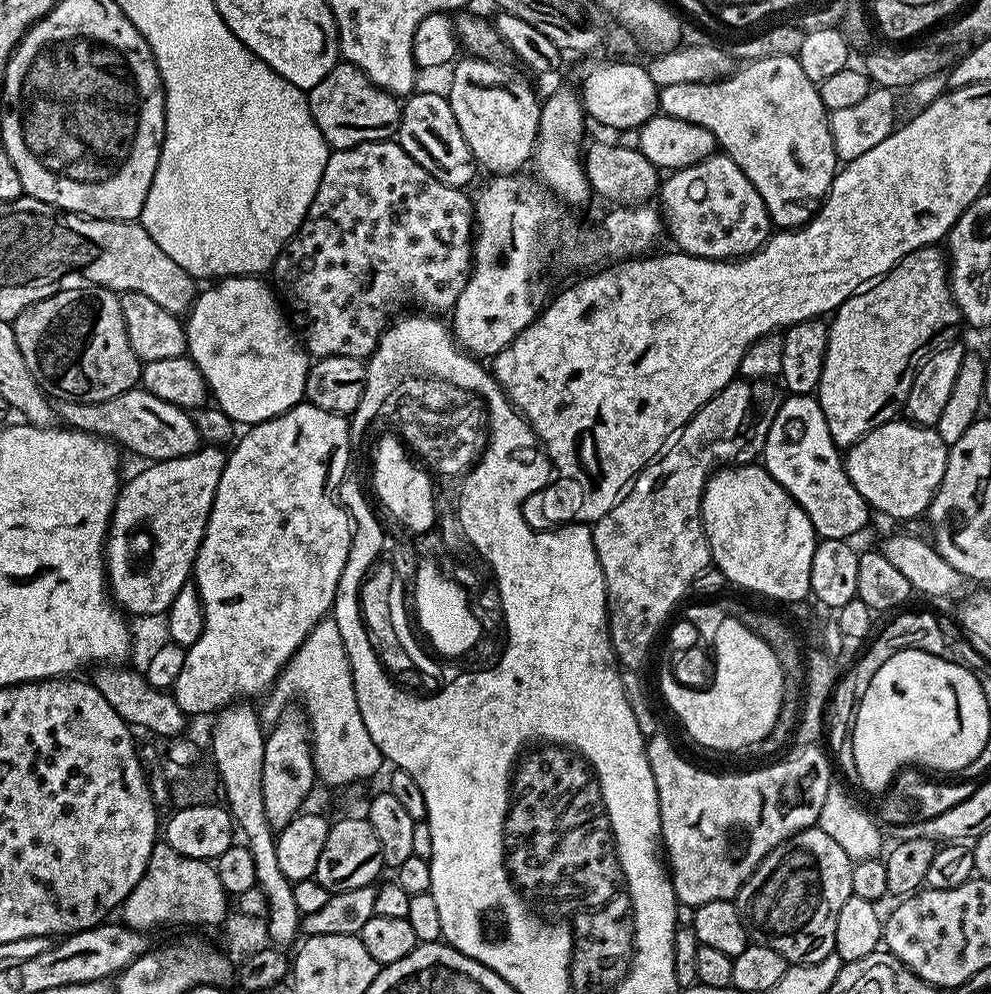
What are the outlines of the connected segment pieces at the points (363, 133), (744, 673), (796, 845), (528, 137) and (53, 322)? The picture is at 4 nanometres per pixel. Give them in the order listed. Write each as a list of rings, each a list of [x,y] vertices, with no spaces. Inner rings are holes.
[[[337,63],[318,86],[307,89],[306,95],[310,114],[333,149],[355,148],[357,144],[371,144],[374,140],[391,140],[400,131],[401,101],[370,82],[350,63]]]
[[[741,620],[737,624],[724,624],[720,628],[720,636],[716,636],[716,648],[720,648],[720,680],[716,680],[716,688],[712,692],[704,692],[704,696],[692,696],[692,692],[684,692],[684,688],[676,688],[672,680],[658,680],[658,688],[664,691],[664,700],[672,707],[672,712],[684,723],[684,728],[704,748],[713,748],[716,752],[736,752],[739,748],[758,746],[774,730],[780,717],[780,707],[784,704],[786,685],[784,671],[770,646],[758,638],[758,634],[750,631]]]
[[[819,826],[804,828],[802,831],[793,834],[789,840],[784,840],[778,846],[774,846],[774,850],[770,850],[770,854],[766,854],[766,858],[762,858],[762,862],[750,874],[750,878],[746,878],[746,882],[738,890],[734,901],[740,915],[740,921],[744,923],[744,928],[747,930],[749,937],[755,943],[770,946],[770,950],[778,950],[778,954],[782,954],[782,958],[788,961],[789,965],[822,962],[822,958],[826,958],[826,954],[836,951],[834,930],[838,930],[838,913],[842,910],[846,898],[853,896],[850,886],[853,863],[853,860],[846,854],[846,850],[842,850],[842,846],[838,846],[838,842],[834,842],[834,838],[830,838],[830,834],[826,834]]]
[[[469,55],[468,60],[457,59],[452,72],[452,85],[446,89],[446,95],[450,102],[450,110],[454,110],[454,119],[458,121],[458,127],[462,130],[462,138],[466,138],[466,146],[470,146],[470,154],[476,159],[477,165],[481,169],[484,168],[488,174],[495,174],[497,176],[510,176],[521,171],[523,164],[527,165],[532,159],[532,153],[536,151],[536,135],[540,129],[540,109],[542,107],[541,97],[536,97],[536,92],[515,72],[512,68],[507,68],[504,62],[497,62],[495,60],[481,60],[480,57]]]
[[[89,286],[42,298],[12,324],[30,374],[49,397],[106,402],[140,384],[142,362],[130,346],[120,296],[110,288]]]

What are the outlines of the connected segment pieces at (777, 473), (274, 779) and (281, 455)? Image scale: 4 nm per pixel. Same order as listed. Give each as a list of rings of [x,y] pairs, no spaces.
[[[789,395],[781,403],[766,434],[763,467],[806,510],[820,540],[848,540],[868,524],[868,503],[854,490],[844,469],[842,452],[826,426],[826,414],[815,395]]]
[[[289,711],[283,718],[271,725],[270,731],[265,735],[265,758],[262,765],[262,801],[265,807],[265,816],[269,826],[274,830],[285,828],[293,818],[299,816],[305,807],[304,799],[312,792],[312,787],[317,787],[318,777],[316,767],[312,761],[312,734],[310,725],[299,711]]]
[[[307,402],[296,404],[278,417],[272,417],[261,424],[251,425],[248,432],[236,444],[233,452],[227,453],[222,478],[218,478],[218,490],[214,494],[212,509],[204,527],[204,537],[196,555],[194,569],[194,583],[196,592],[200,595],[200,605],[204,611],[204,628],[200,631],[196,641],[185,654],[185,664],[174,685],[174,695],[178,706],[189,717],[215,714],[222,708],[227,708],[237,698],[252,698],[248,696],[263,697],[284,671],[293,654],[302,646],[302,642],[318,626],[320,620],[325,619],[332,611],[332,604],[336,601],[338,582],[342,578],[342,570],[346,566],[346,558],[352,549],[353,521],[338,499],[341,484],[345,483],[348,471],[348,458],[352,455],[350,450],[350,423],[347,415],[330,410],[322,410],[318,406]]]

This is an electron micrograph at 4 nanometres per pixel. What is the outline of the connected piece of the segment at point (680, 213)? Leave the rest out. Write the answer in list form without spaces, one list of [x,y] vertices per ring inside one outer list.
[[[713,154],[696,164],[669,171],[658,189],[659,200],[663,223],[667,231],[668,228],[672,231],[672,240],[676,243],[673,245],[679,251],[687,252],[689,256],[705,256],[711,260],[739,258],[755,252],[770,235],[767,208],[758,190],[725,154]]]

